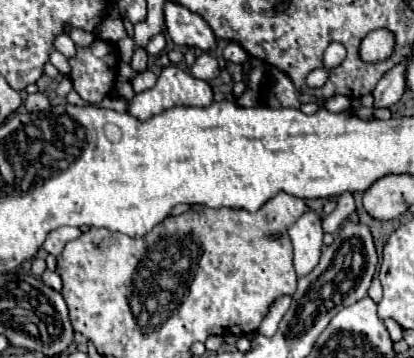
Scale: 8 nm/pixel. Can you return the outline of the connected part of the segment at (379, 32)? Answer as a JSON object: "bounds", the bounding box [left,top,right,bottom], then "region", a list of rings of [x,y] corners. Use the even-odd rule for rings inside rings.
{"bounds":[359,29,395,63],"region":[[[375,29],[363,37],[363,43],[359,45],[359,57],[365,63],[387,61],[393,55],[393,49],[395,49],[395,33],[387,29]]]}

